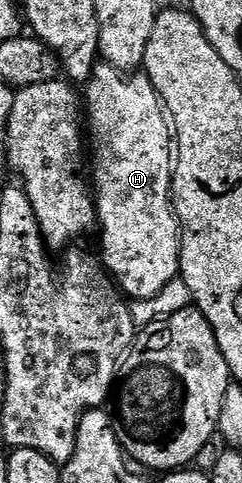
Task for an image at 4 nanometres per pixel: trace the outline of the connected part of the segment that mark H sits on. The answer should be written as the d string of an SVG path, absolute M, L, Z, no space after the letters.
M97 64L84 90L83 102L89 105L87 130L93 133L91 190L95 195L97 226L101 230L100 257L104 269L130 299L150 298L171 284L179 274L181 229L171 199L175 165L175 154L171 149L171 126L162 107L161 97L144 73L126 76L113 66Z

